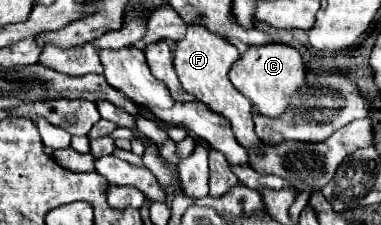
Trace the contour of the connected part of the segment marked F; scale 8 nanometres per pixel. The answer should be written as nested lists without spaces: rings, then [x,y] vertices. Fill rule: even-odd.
[[[188,25],[188,31],[184,35],[184,39],[180,39],[176,43],[176,51],[174,51],[174,69],[178,73],[178,79],[184,87],[184,91],[188,91],[190,95],[194,95],[198,101],[202,101],[210,111],[226,117],[232,125],[234,137],[236,141],[246,147],[246,149],[254,149],[254,151],[262,151],[264,143],[258,139],[256,131],[254,131],[254,121],[252,121],[252,105],[246,97],[242,97],[242,93],[238,93],[234,89],[234,85],[228,79],[230,67],[234,65],[234,61],[238,61],[238,51],[232,43],[228,43],[224,37],[210,33],[206,27],[200,25]]]

